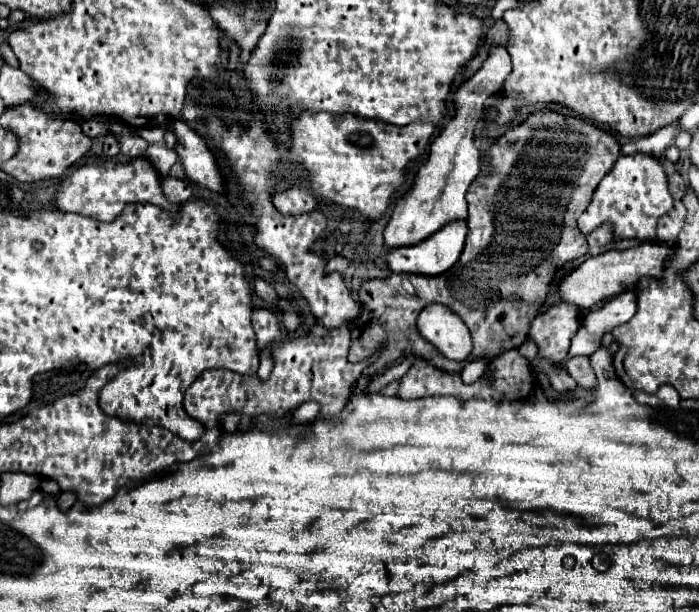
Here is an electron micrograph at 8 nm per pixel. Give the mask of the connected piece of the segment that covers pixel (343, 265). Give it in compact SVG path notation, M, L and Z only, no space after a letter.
M336 255L333 258L329 259L325 267L325 273L331 272L343 272L350 265L350 262L341 255Z

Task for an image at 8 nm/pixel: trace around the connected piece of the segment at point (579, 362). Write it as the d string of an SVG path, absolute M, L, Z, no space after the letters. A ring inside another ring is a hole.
M588 356L568 358L566 370L582 388L594 388L596 386L596 374L594 374L594 370L590 366L590 358Z

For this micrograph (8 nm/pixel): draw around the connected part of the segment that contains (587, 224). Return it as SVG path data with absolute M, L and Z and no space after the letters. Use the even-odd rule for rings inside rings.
M646 154L620 156L596 188L588 210L578 218L578 228L582 234L590 234L600 224L612 222L616 226L616 240L656 240L656 222L672 208L672 202L674 200L668 192L666 174L660 160Z

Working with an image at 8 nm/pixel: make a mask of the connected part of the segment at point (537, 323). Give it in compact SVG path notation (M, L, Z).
M572 304L550 306L546 312L540 312L530 324L528 338L538 344L538 354L552 360L562 362L568 356L570 340L576 334L582 320L582 310Z

